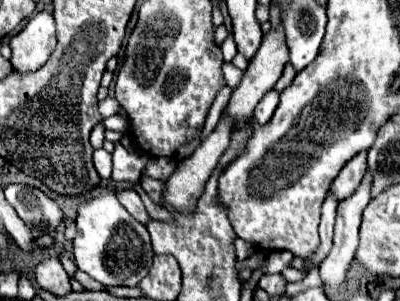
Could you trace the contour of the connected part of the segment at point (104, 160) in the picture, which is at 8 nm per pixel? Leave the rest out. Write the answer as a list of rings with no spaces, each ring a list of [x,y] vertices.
[[[100,148],[100,150],[94,150],[92,160],[94,160],[96,172],[100,174],[100,178],[110,178],[110,174],[112,174],[112,156],[104,148]]]

